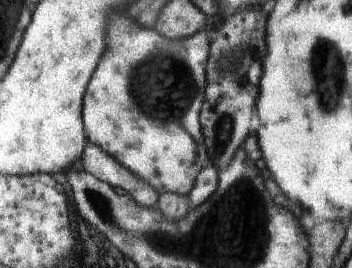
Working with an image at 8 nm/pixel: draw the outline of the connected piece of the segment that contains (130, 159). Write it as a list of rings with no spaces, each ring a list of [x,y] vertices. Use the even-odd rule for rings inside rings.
[[[125,16],[109,26],[109,54],[87,90],[84,119],[90,142],[101,146],[158,194],[188,194],[207,158],[199,112],[205,100],[207,32],[167,39]]]

